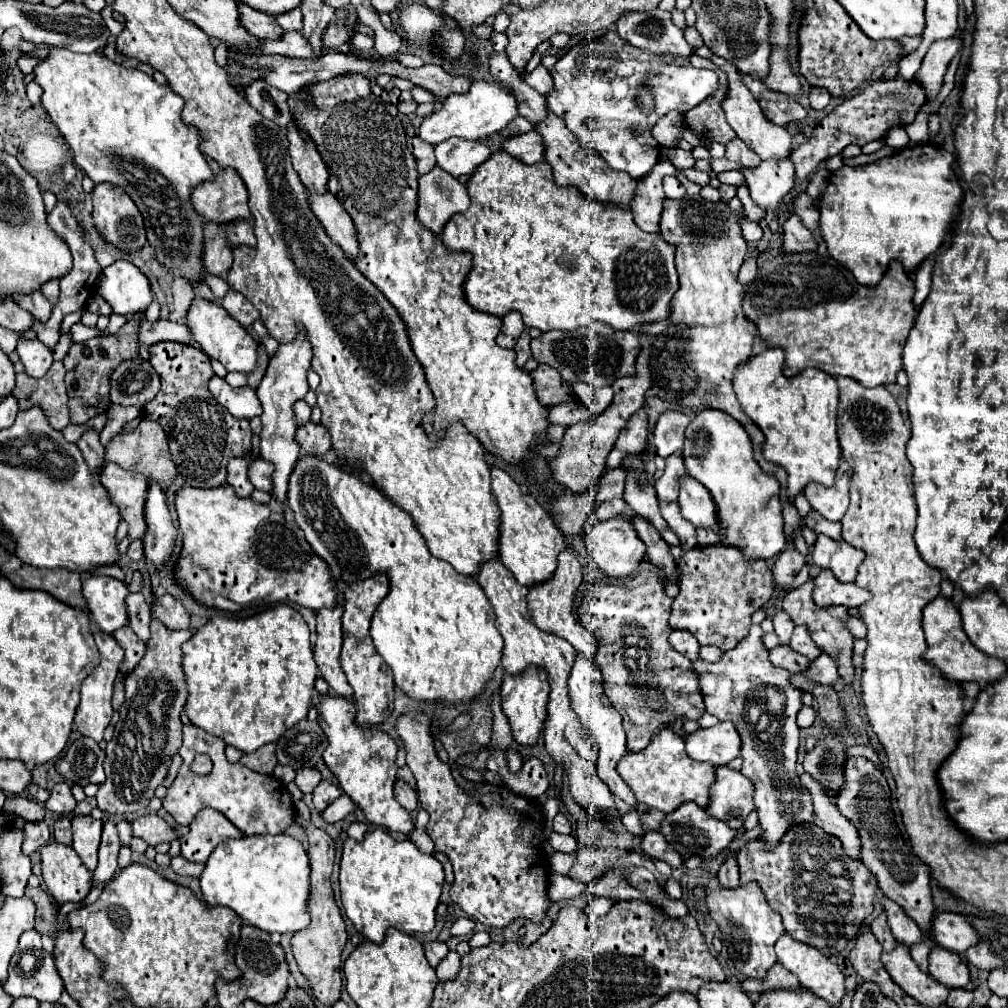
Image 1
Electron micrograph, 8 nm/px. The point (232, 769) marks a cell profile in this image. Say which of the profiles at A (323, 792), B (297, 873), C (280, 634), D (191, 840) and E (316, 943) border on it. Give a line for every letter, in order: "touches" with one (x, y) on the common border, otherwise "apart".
A: apart
B: touches (262, 833)
C: touches (208, 733)
D: touches (218, 812)
E: touches (295, 812)

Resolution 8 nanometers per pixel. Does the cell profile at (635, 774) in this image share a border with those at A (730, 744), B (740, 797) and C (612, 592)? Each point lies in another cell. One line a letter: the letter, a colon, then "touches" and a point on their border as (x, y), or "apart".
A: touches (693, 758)
B: touches (710, 787)
C: touches (649, 742)

